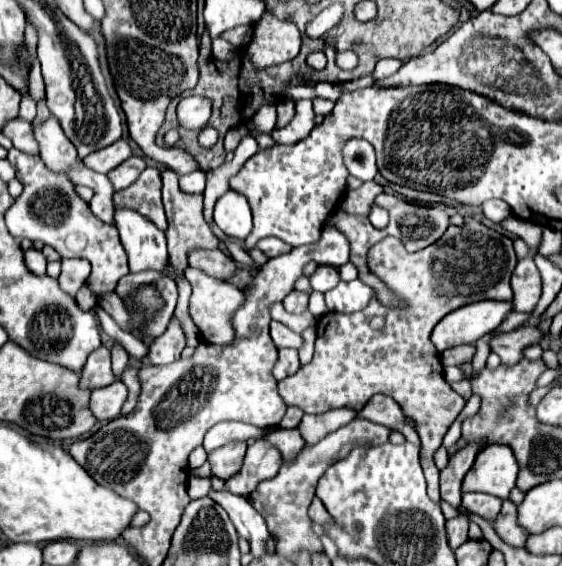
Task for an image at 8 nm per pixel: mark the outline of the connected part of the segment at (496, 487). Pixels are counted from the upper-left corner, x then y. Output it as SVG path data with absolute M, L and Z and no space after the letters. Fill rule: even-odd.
M490 444L488 448L480 450L480 454L476 456L474 466L468 470L462 482L462 492L486 492L506 500L510 490L516 486L516 474L518 474L518 464L512 450L502 444Z

